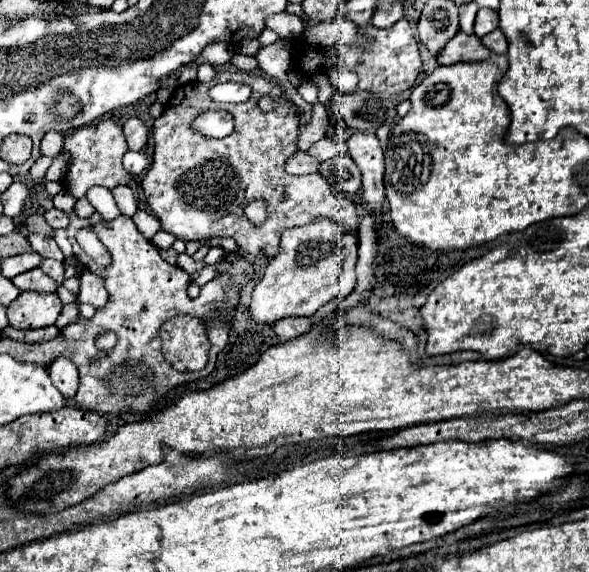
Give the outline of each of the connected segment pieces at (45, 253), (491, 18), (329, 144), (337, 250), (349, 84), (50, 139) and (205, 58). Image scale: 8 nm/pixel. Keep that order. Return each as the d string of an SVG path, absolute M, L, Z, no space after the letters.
M29 234L29 244L33 248L33 252L41 254L43 258L53 258L53 260L63 260L63 252L59 250L57 242L51 236L43 236L43 234Z
M479 8L477 18L475 18L475 34L479 38L483 38L485 34L493 32L497 26L499 26L497 12L495 10L489 10L489 8Z
M323 138L323 140L315 142L315 144L307 150L307 154L313 156L313 158L317 158L319 162L325 162L325 160L329 160L329 158L335 158L335 156L339 156L339 154L343 154L343 152L347 152L347 146L345 146L345 144L337 144L337 142L331 140L331 138Z
M317 218L305 226L287 228L281 234L281 248L279 254L267 264L261 282L253 290L251 298L251 314L259 324L275 324L287 316L313 316L321 306L329 300L345 298L353 292L357 282L355 276L355 262L357 262L357 230L347 230L333 222L331 218Z
M337 64L337 68L329 68L327 72L331 84L335 90L341 90L341 92L355 92L357 90L357 74L351 72L349 68L345 68L343 64Z
M47 132L41 140L41 154L55 158L63 150L63 134L59 132Z
M215 42L215 44L209 44L197 58L199 64L211 64L211 66L221 66L221 64L227 64L233 56L233 46L229 44L221 44L221 42Z

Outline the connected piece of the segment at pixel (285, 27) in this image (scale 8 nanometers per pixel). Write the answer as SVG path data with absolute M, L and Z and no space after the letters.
M289 12L269 16L269 20L265 20L265 26L275 30L279 34L279 38L283 38L283 40L287 40L291 36L299 36L303 32L301 18L295 16L295 14L289 14Z

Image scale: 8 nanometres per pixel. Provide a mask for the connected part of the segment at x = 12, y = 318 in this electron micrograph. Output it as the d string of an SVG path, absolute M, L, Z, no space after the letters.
M21 292L17 300L7 306L9 324L13 328L45 328L53 326L61 314L61 300L57 294L39 294L39 292Z

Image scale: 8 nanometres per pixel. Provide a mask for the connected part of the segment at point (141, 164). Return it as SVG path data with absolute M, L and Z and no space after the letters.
M127 152L123 156L123 168L133 176L139 176L147 168L147 164L149 164L149 160L147 160L145 152Z

